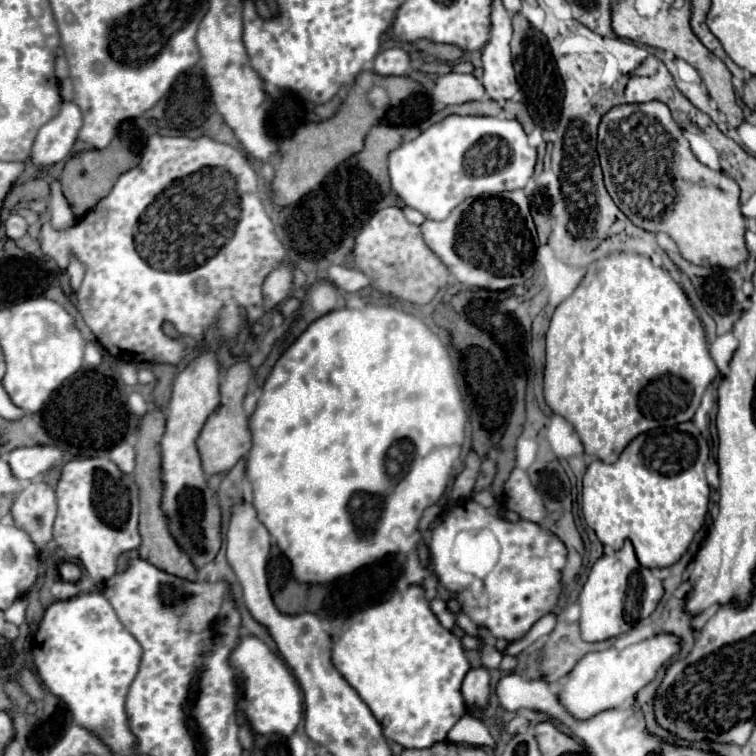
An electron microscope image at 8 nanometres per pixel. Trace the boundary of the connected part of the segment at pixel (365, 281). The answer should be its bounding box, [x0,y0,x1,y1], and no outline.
[328,266,370,292]

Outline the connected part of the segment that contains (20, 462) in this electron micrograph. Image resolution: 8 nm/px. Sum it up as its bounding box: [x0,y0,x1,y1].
[6,446,62,482]

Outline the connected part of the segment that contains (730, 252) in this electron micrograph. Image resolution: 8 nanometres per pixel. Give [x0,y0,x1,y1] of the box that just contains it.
[598,100,748,268]

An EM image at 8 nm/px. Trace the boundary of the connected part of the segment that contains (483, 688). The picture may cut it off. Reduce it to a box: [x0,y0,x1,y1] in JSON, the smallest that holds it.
[462,668,490,708]

